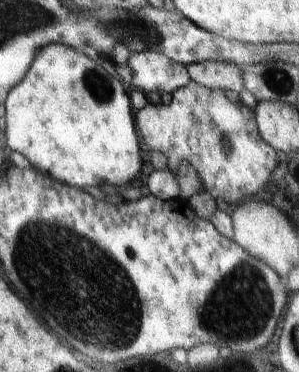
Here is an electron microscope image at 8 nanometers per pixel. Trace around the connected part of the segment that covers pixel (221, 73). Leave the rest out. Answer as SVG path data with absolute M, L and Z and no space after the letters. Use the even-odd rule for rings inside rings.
M201 62L186 65L187 73L192 80L207 89L223 89L240 92L245 89L241 67L226 62Z

